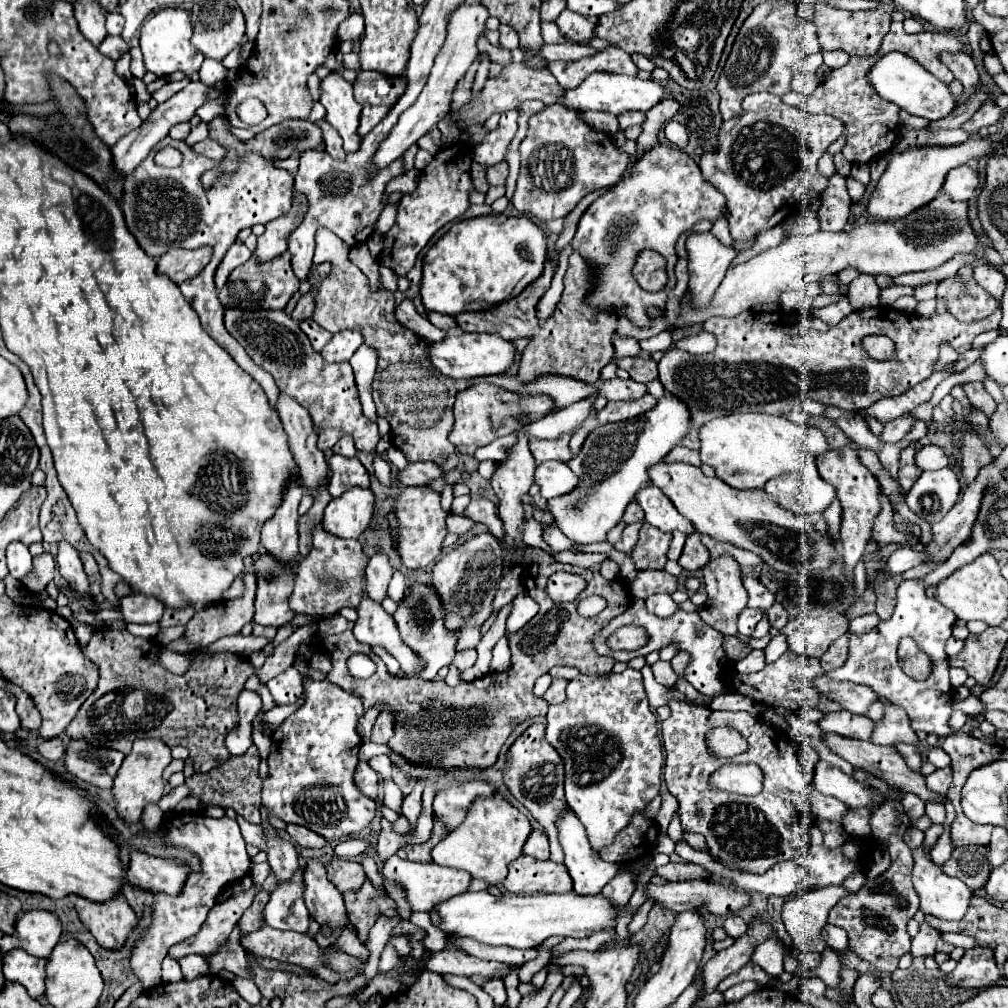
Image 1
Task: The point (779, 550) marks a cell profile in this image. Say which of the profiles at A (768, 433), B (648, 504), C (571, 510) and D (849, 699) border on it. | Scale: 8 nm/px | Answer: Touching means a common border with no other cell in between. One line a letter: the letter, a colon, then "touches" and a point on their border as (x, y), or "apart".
A: touches (736, 487)
B: touches (674, 505)
C: touches (649, 468)
D: apart

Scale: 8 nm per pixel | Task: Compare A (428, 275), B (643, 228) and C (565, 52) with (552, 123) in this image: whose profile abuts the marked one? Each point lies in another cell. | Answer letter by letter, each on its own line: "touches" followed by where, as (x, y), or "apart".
A: touches (532, 218)
B: touches (617, 181)
C: apart

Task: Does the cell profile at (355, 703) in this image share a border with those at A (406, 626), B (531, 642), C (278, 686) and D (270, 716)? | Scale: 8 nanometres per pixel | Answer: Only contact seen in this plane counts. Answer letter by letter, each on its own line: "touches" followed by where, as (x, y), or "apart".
A: apart
B: touches (348, 692)
C: touches (301, 677)
D: touches (288, 715)

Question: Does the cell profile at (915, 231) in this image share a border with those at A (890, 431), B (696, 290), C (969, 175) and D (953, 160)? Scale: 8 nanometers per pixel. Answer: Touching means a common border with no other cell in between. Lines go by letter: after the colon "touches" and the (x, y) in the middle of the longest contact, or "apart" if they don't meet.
A: apart
B: touches (712, 297)
C: touches (950, 199)
D: touches (904, 215)

